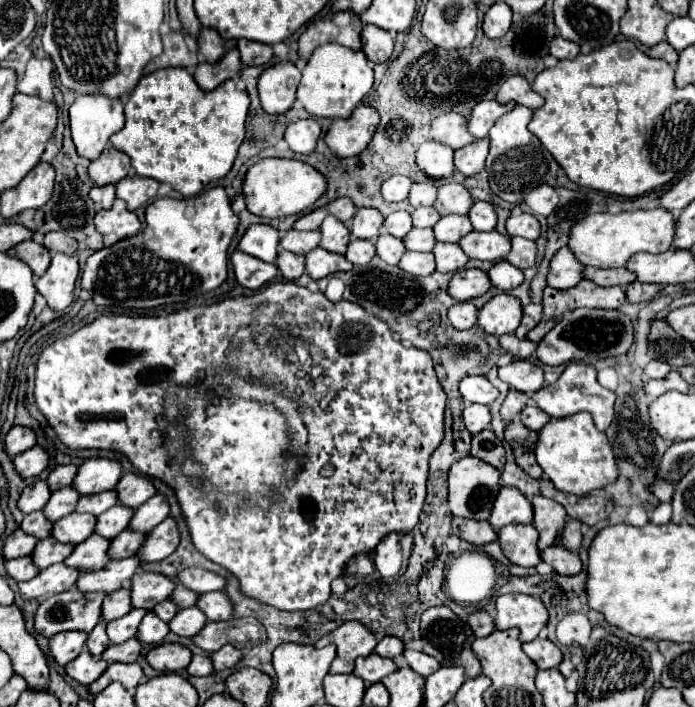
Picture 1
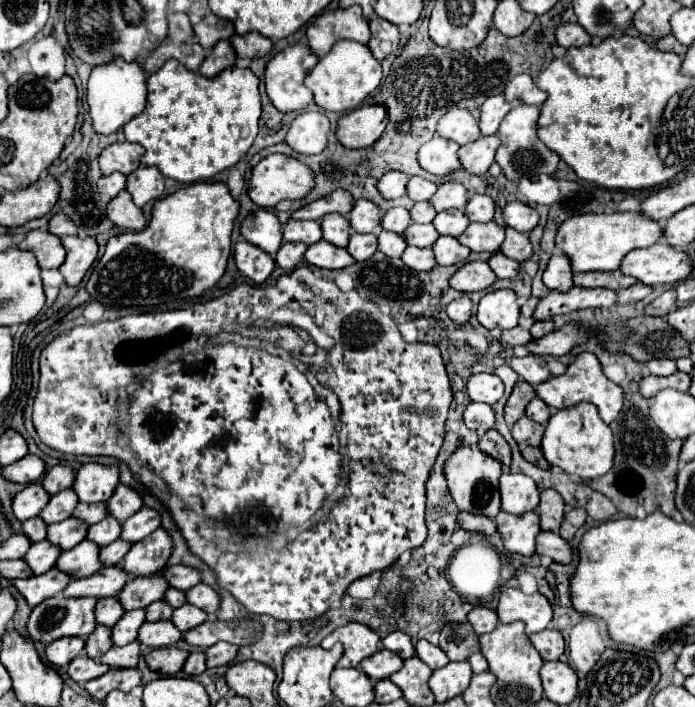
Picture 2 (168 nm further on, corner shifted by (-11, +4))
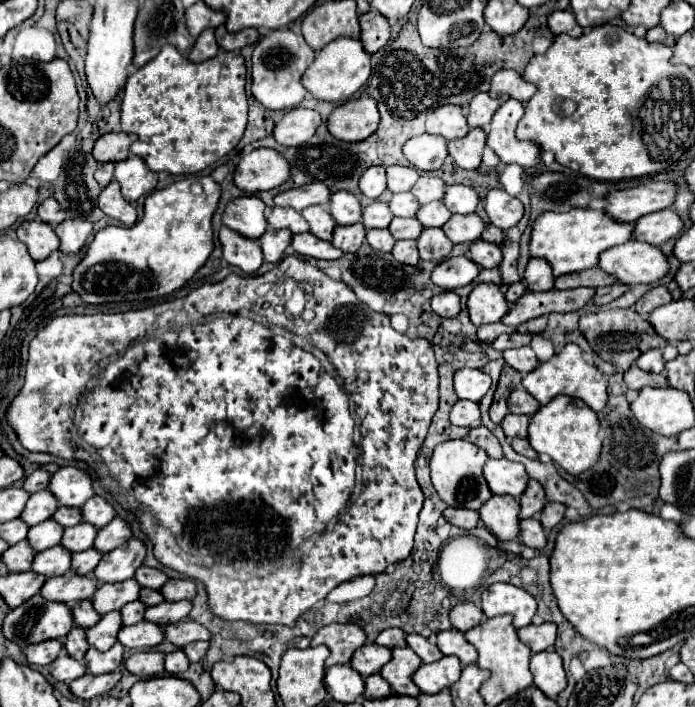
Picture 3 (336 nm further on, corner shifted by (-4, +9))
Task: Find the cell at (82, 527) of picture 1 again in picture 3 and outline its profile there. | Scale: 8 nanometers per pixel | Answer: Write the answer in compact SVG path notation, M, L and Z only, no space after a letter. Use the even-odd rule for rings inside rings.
M52 519L36 525L36 527L30 527L28 531L28 543L30 547L38 553L38 551L44 551L44 549L50 549L54 545L60 543L60 535L64 533L64 527L52 523Z

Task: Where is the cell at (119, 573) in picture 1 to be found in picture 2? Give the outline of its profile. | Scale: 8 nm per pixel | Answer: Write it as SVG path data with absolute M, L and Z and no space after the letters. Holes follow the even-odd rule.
M103 566L99 572L87 578L73 578L63 590L63 596L95 596L107 598L117 596L127 584L129 574L119 566Z

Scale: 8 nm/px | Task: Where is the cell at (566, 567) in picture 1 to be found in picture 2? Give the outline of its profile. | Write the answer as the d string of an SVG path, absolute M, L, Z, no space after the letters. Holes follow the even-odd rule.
M539 532L539 536L537 536L537 554L549 556L559 564L571 564L573 562L571 546L567 544L567 540L563 540L555 532Z

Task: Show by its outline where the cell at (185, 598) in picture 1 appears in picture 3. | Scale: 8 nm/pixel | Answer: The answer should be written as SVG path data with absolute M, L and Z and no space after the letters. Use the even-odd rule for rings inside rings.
M140 589L140 601L144 603L144 605L158 605L160 601L164 601L162 599L162 595L160 595L160 591L152 591L152 589Z

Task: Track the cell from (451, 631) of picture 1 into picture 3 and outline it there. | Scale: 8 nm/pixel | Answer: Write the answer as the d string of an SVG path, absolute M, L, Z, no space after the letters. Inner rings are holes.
M448 629L448 631L438 633L438 649L444 655L456 655L462 661L462 665L474 663L478 659L476 649L464 639L464 633L460 633L456 629Z

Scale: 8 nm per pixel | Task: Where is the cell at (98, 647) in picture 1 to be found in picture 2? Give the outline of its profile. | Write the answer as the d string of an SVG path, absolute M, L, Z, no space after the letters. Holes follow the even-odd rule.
M99 624L99 626L95 628L95 632L91 632L91 636L89 636L87 642L85 642L87 654L89 654L91 658L95 658L95 660L99 660L111 646L113 646L111 628L107 628L107 626L103 626L103 624Z

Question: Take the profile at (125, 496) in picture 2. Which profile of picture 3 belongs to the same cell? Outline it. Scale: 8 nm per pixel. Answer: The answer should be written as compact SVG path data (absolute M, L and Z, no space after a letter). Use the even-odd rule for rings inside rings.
M92 497L88 499L84 505L82 505L82 521L94 525L96 529L102 529L104 525L108 525L112 519L114 519L114 509L112 505L102 499L102 497Z

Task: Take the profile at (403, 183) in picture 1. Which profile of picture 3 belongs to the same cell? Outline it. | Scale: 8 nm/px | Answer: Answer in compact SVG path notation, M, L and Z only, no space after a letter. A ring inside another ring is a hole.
M368 167L360 177L360 191L368 199L378 199L386 191L386 169L384 167Z

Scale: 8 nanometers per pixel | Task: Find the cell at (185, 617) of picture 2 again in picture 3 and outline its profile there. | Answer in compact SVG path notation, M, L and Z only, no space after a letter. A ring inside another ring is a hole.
M162 601L162 603L154 605L154 607L146 607L144 619L150 621L150 623L158 623L160 627L164 627L168 623L178 623L178 621L186 619L190 609L192 609L190 601L176 601L176 603Z

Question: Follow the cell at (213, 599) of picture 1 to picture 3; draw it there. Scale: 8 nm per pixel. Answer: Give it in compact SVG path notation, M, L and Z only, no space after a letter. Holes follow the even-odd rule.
M168 579L162 589L160 589L162 597L166 601L180 601L180 599L194 599L196 595L196 585L190 579Z

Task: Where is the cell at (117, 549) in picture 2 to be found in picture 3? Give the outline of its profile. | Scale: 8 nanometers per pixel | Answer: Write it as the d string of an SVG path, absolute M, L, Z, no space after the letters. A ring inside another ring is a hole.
M88 549L88 551L80 551L76 555L72 555L72 571L78 575L92 575L96 563L100 561L100 551L96 549Z

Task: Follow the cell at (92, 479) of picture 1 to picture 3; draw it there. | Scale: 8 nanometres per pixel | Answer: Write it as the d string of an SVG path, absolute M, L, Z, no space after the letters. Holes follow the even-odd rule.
M76 467L58 469L52 475L48 489L58 499L58 505L64 507L82 507L94 495L90 475Z

